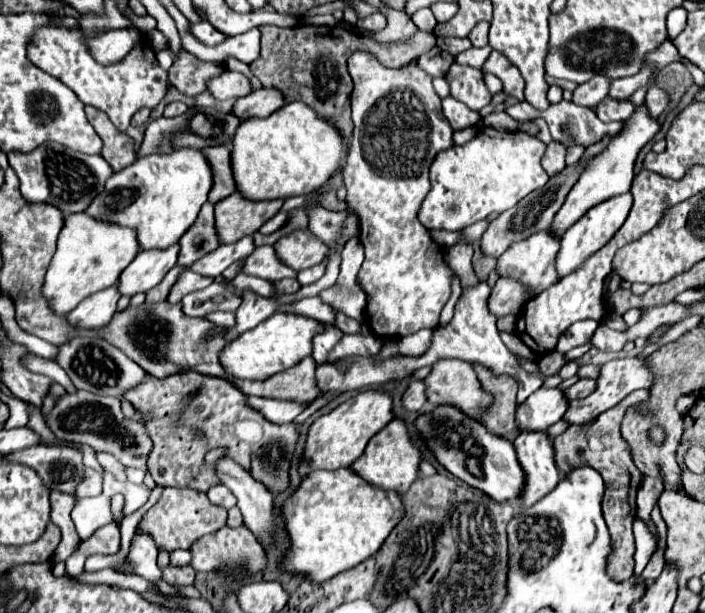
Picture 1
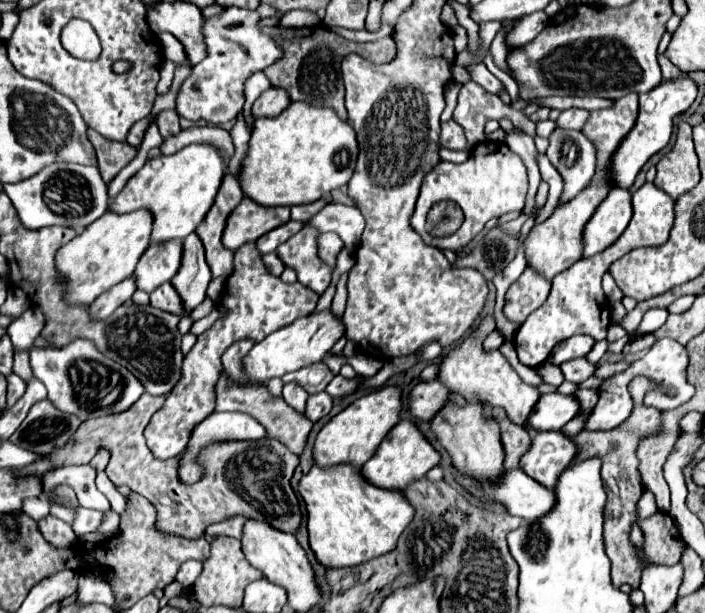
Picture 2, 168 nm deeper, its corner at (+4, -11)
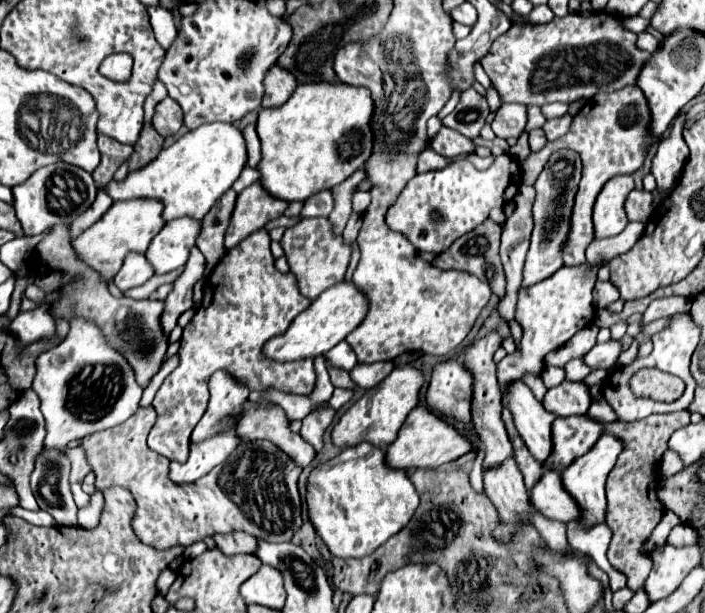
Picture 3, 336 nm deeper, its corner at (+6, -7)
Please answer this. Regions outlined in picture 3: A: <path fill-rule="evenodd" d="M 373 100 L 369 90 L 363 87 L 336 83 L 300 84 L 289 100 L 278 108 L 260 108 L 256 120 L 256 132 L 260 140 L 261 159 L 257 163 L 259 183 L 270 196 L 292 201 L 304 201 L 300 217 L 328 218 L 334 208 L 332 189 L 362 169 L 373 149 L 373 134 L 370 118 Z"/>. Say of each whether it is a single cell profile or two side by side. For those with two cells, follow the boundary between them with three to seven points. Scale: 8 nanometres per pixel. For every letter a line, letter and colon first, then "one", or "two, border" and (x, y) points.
A: two, border (331, 191), (323, 189), (303, 200)

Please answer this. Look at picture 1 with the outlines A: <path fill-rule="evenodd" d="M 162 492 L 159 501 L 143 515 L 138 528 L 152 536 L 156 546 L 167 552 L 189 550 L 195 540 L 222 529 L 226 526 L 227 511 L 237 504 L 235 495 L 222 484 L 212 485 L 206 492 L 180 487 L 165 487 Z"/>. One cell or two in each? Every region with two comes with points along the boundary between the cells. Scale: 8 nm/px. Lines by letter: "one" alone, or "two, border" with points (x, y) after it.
A: two, border (206, 492), (206, 497), (213, 504), (228, 509)

